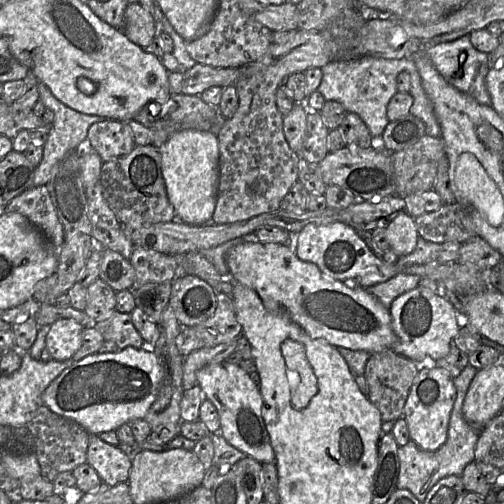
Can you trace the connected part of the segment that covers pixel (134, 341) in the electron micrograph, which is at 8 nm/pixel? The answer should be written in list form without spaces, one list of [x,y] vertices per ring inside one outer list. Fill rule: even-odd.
[[[114,311],[106,319],[94,322],[94,328],[105,340],[115,342],[120,349],[143,346],[144,340],[133,325],[131,313]]]

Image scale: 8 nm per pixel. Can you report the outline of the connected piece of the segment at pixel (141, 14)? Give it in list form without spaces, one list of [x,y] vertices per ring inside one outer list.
[[[131,3],[125,11],[123,32],[130,41],[146,48],[156,37],[156,22],[140,3]]]

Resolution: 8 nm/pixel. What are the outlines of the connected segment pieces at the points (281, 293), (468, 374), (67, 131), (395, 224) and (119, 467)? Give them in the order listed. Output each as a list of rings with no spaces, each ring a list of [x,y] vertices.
[[[242,241],[227,254],[226,264],[232,281],[253,289],[271,312],[284,312],[313,339],[324,340],[334,347],[362,350],[371,354],[393,349],[397,336],[391,326],[391,315],[367,289],[350,284],[352,281],[329,279],[313,263],[300,260],[287,245]]]
[[[468,364],[457,377],[453,378],[457,398],[450,415],[447,440],[438,450],[423,450],[413,440],[398,448],[400,471],[396,488],[409,490],[420,503],[425,500],[429,490],[440,479],[451,475],[461,476],[464,468],[470,462],[474,462],[475,448],[481,431],[474,429],[467,423],[463,417],[462,407],[469,386],[477,372],[478,370],[476,368]]]
[[[43,83],[38,84],[39,99],[46,108],[54,113],[54,121],[48,133],[47,141],[43,146],[43,158],[38,166],[35,167],[34,178],[31,187],[46,186],[51,176],[54,174],[54,168],[60,164],[71,152],[76,149],[83,149],[86,146],[87,134],[90,126],[96,122],[102,121],[103,117],[80,113],[59,101]]]
[[[407,213],[399,214],[386,226],[386,235],[390,250],[399,257],[412,253],[420,236],[415,218]]]
[[[97,435],[89,436],[87,463],[95,469],[103,483],[111,486],[126,483],[132,467],[131,459],[118,446],[104,442]]]

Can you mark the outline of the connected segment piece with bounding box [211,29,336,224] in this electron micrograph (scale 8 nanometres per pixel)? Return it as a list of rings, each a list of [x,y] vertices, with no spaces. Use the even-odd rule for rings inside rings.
[[[297,29],[294,36],[286,43],[272,43],[260,59],[238,68],[241,74],[234,85],[238,92],[238,108],[232,117],[226,119],[216,135],[219,144],[219,181],[212,223],[241,222],[280,209],[282,199],[298,181],[300,156],[290,148],[285,138],[284,116],[276,105],[276,91],[291,74],[305,73],[312,68],[322,68],[335,60],[336,46],[325,32]]]

